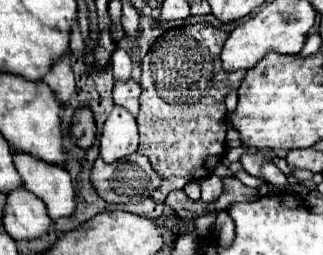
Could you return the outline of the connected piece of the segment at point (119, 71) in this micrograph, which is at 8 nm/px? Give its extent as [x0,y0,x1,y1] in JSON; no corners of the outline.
[111,45,131,81]

